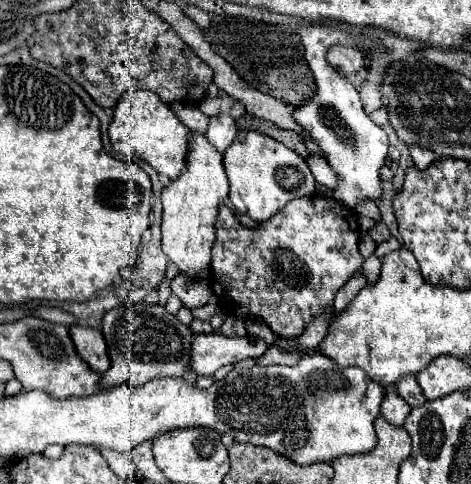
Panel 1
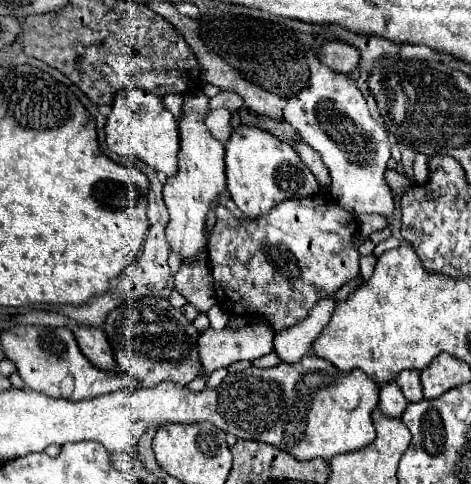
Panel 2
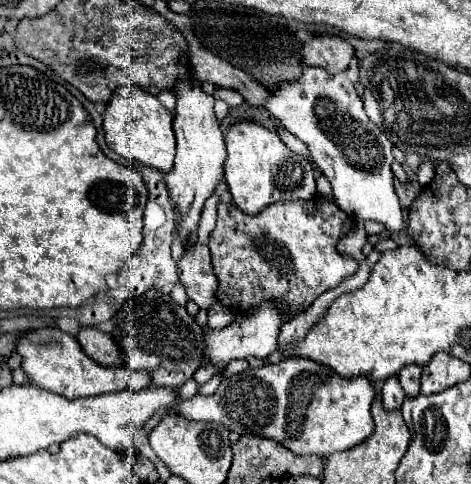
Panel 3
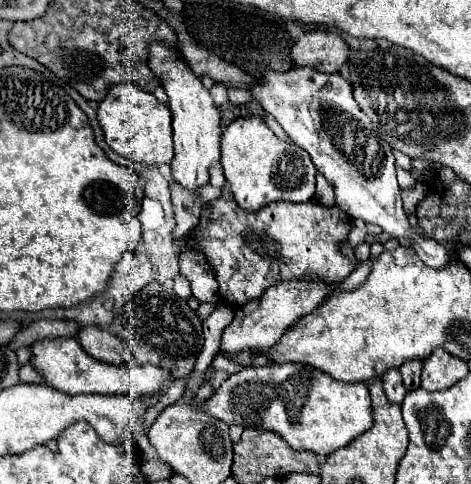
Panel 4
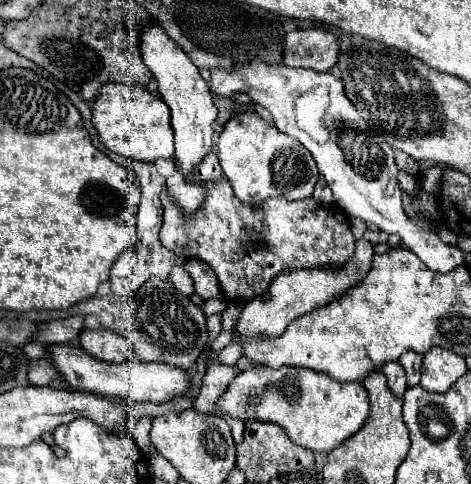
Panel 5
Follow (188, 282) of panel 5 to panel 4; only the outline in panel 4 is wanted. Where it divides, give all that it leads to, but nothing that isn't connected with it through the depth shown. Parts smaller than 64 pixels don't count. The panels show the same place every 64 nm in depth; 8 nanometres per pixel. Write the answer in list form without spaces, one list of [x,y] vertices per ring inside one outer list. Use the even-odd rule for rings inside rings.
[[[176,276],[174,278],[174,292],[182,300],[188,300],[190,298],[190,288],[188,288],[188,282],[184,280],[184,276]]]

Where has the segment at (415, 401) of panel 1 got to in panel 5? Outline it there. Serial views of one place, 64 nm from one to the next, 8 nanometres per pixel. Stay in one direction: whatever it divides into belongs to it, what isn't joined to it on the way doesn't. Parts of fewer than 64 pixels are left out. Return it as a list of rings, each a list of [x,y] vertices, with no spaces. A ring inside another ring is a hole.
[[[408,352],[400,358],[402,368],[406,370],[406,378],[408,378],[408,386],[416,386],[420,382],[420,366],[422,366],[422,356]]]

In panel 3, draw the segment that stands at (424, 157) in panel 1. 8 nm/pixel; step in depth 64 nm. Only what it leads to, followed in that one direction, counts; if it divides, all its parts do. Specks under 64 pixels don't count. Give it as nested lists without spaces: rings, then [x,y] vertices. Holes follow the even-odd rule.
[[[422,162],[420,168],[418,168],[418,172],[416,172],[416,178],[418,178],[420,186],[426,186],[424,182],[430,182],[428,178],[432,178],[432,176],[434,176],[434,166],[430,162]]]

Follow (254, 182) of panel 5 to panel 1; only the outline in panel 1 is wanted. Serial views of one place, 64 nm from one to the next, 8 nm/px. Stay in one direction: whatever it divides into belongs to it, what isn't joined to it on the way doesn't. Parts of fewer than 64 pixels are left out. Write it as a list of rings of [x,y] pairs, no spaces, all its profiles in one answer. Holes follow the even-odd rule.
[[[238,132],[232,146],[224,152],[224,168],[234,210],[254,222],[266,222],[288,202],[314,194],[314,176],[308,164],[284,144],[258,132]]]

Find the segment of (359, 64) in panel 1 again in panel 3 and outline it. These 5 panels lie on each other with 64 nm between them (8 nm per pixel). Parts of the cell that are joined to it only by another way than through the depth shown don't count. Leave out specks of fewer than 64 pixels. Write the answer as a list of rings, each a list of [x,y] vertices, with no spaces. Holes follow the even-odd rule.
[[[318,36],[302,48],[302,62],[308,66],[326,68],[332,74],[344,72],[356,56],[354,48],[338,36]]]

